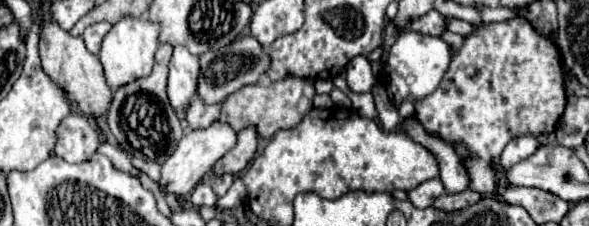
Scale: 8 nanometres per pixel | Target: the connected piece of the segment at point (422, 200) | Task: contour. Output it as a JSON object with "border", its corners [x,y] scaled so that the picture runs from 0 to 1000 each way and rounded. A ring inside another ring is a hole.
{"border":[[[744,783],[730,792],[730,801],[720,801],[716,819],[710,819],[706,836],[693,845],[696,854],[696,889],[710,916],[710,925],[723,925],[730,916],[747,863],[754,863],[754,819]]]}

